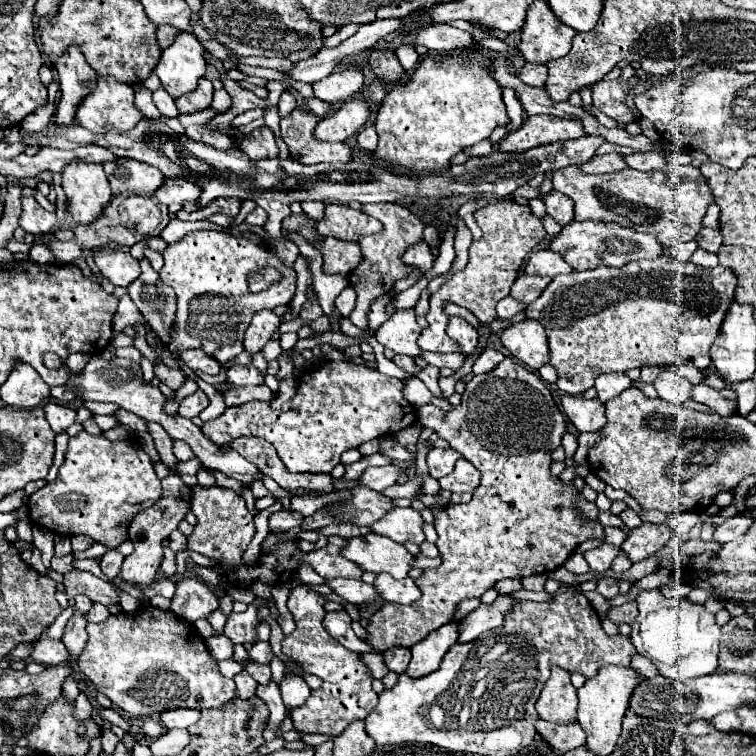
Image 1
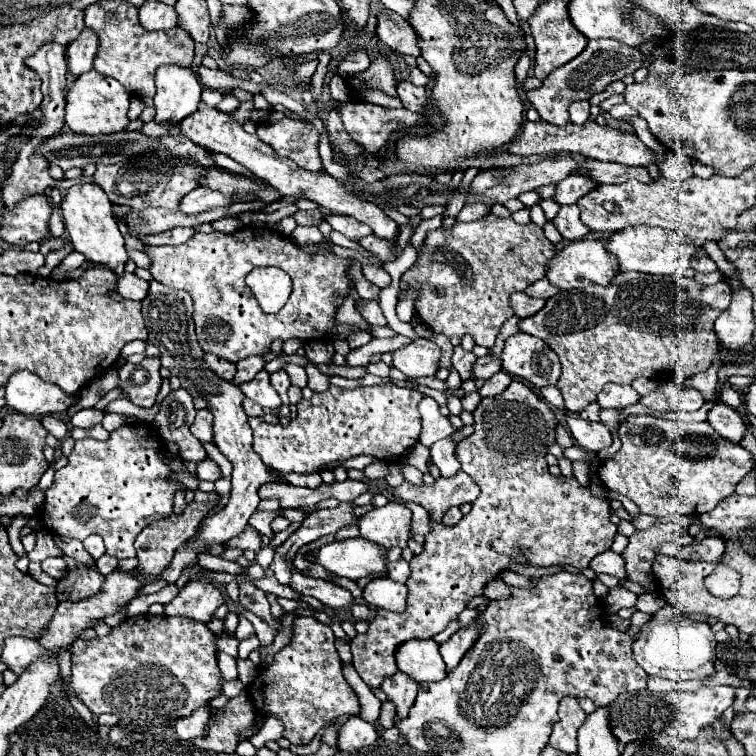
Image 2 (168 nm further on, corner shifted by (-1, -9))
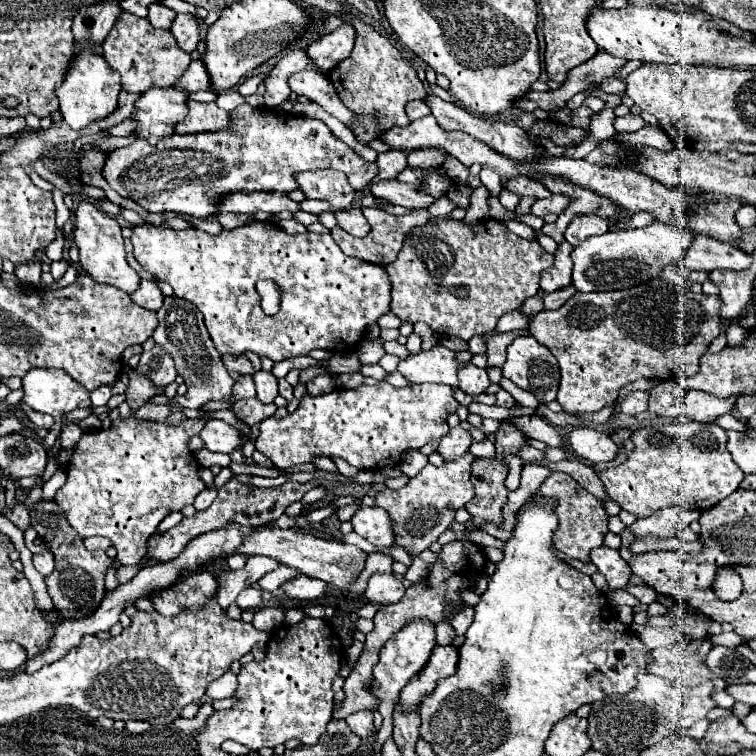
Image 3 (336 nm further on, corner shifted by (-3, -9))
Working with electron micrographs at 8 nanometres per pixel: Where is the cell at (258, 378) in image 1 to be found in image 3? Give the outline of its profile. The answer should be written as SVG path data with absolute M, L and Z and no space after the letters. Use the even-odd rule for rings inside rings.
M259 370L253 378L255 378L255 386L257 386L257 398L265 404L273 402L277 396L277 378L265 370Z

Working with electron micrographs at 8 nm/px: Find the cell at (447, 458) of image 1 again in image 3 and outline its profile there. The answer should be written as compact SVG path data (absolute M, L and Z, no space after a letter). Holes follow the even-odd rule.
M451 428L441 440L439 440L439 448L437 452L441 452L441 456L445 460L455 460L459 456L463 456L463 452L467 452L471 446L471 434L467 428Z

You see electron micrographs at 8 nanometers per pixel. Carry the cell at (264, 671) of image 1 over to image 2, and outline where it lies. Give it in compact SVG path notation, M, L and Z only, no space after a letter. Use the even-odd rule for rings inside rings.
M269 716L266 718L262 729L250 739L250 742L257 749L260 749L264 747L267 742L281 738L283 732L283 723L278 718Z

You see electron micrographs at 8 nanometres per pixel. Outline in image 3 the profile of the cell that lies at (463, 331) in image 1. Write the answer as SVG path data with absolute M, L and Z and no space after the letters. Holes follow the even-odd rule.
M471 362L465 364L463 372L459 372L459 388L467 394L467 396L479 396L487 390L487 386L491 384L489 382L489 376L487 376L487 370L485 368L477 368L473 366Z

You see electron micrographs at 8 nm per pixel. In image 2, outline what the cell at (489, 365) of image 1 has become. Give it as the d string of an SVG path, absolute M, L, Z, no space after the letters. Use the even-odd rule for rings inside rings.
M499 370L489 380L485 380L485 384L479 388L479 394L481 396L497 396L501 392L501 380L511 380L511 376L507 372Z

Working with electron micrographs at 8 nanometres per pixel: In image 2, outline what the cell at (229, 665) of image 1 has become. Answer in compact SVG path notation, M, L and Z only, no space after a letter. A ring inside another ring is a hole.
M239 678L227 680L227 682L223 684L223 694L229 696L229 698L235 698L235 696L239 696L239 694L243 692L243 688L245 688L245 684L243 684Z

